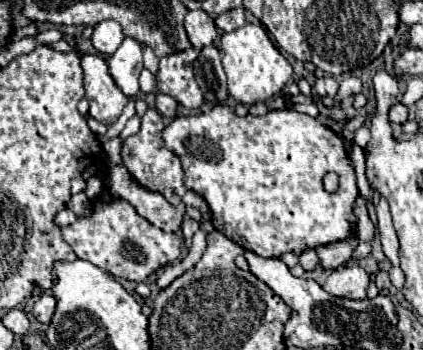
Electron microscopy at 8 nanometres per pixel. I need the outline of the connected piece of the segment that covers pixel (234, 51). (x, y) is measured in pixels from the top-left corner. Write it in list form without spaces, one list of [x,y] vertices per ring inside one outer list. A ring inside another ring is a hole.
[[[245,24],[243,28],[223,34],[219,50],[223,54],[223,68],[227,74],[229,94],[237,102],[247,106],[255,102],[265,102],[267,98],[279,94],[293,74],[293,68],[287,58],[273,46],[265,28],[257,24]]]

